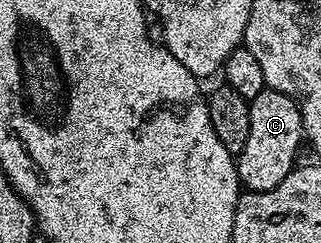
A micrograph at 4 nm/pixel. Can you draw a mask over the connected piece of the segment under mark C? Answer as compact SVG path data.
M266 89L259 97L249 100L251 113L251 134L247 145L240 155L236 156L237 177L242 188L250 191L275 189L287 173L291 173L298 162L297 150L303 147L303 128L301 126L301 109L296 99L284 95L282 91Z

